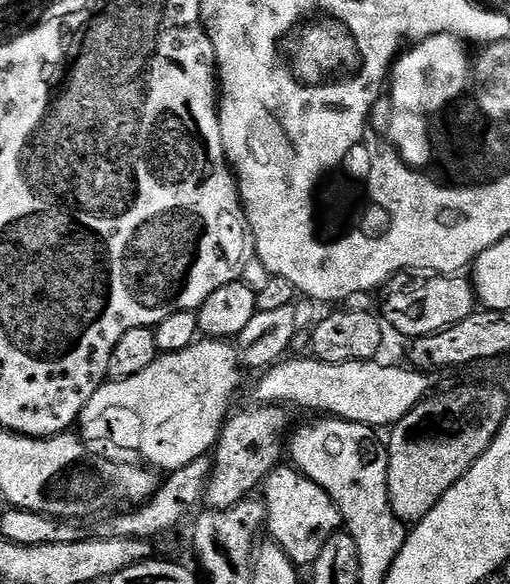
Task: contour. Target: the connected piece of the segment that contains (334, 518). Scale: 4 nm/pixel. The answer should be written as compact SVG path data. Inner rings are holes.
M286 466L276 467L263 482L265 527L267 531L269 529L274 544L280 546L294 565L312 567L327 541L342 528L341 515L323 487L317 486L300 470Z

